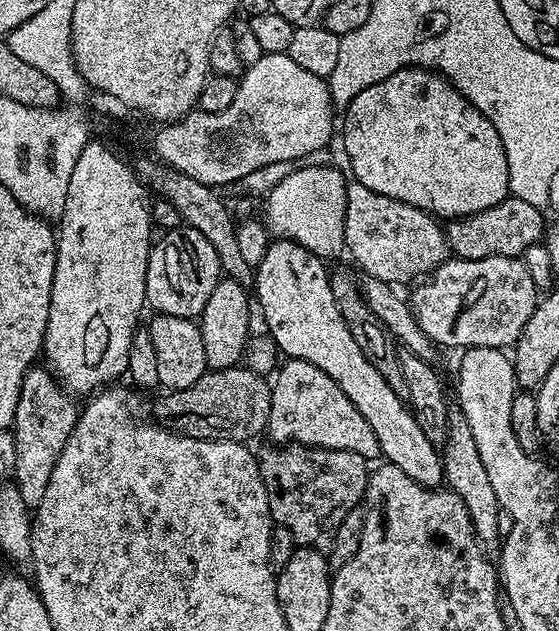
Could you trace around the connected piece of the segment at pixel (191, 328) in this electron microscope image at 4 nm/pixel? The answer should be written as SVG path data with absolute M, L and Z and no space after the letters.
M184 225L184 226L181 226L178 230L175 230L173 232L173 235L174 235L174 247L176 250L178 250L178 251L188 250L190 247L190 239L191 239L192 242L198 243L199 249L204 251L204 252L202 252L202 251L186 251L183 253L183 255L182 255L182 283L170 283L170 284L168 284L166 287L166 299L158 299L158 253L152 251L149 255L148 269L146 270L146 299L147 299L147 304L149 305L150 309L154 308L154 309L160 311L164 315L168 315L170 317L180 318L180 319L158 319L155 321L154 324L152 324L152 325L149 324L149 327L148 327L148 330L150 332L150 336L152 337L152 345L156 345L156 366L158 369L158 381L159 381L159 384L161 384L161 386L163 388L166 388L166 389L175 389L175 388L181 388L181 387L193 385L196 383L196 381L200 380L200 377L203 374L205 374L207 372L208 368L206 366L206 358L204 357L204 341L202 340L202 328L201 328L201 326L199 326L199 324L197 322L189 323L189 321L186 320L186 318L188 318L188 317L197 318L198 316L201 316L202 310L204 309L204 304L205 304L205 302L208 301L209 294L212 293L212 290L215 289L219 280L222 278L221 277L221 275L222 275L221 274L221 267L219 265L219 257L217 257L217 255L216 255L216 249L211 247L211 242L208 241L208 239L206 237L204 237L204 235L202 233L200 233L198 230L190 230L189 227Z

